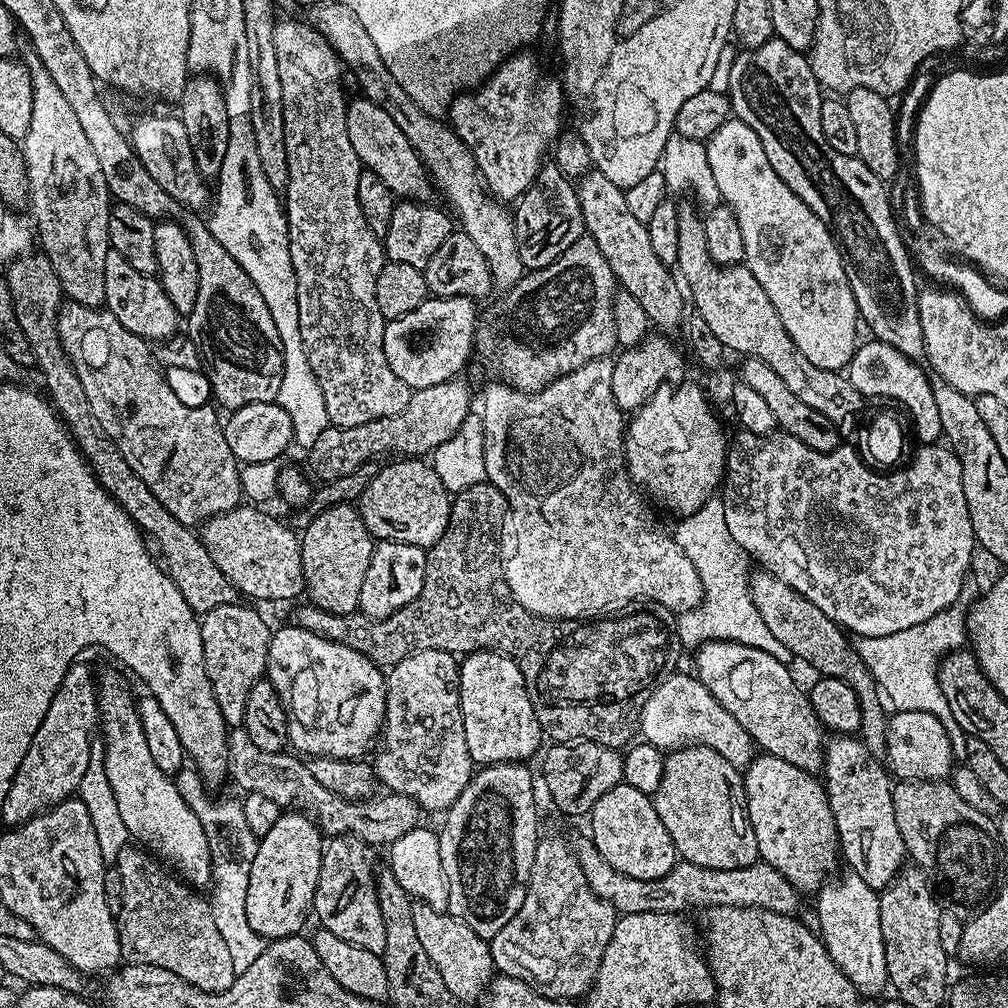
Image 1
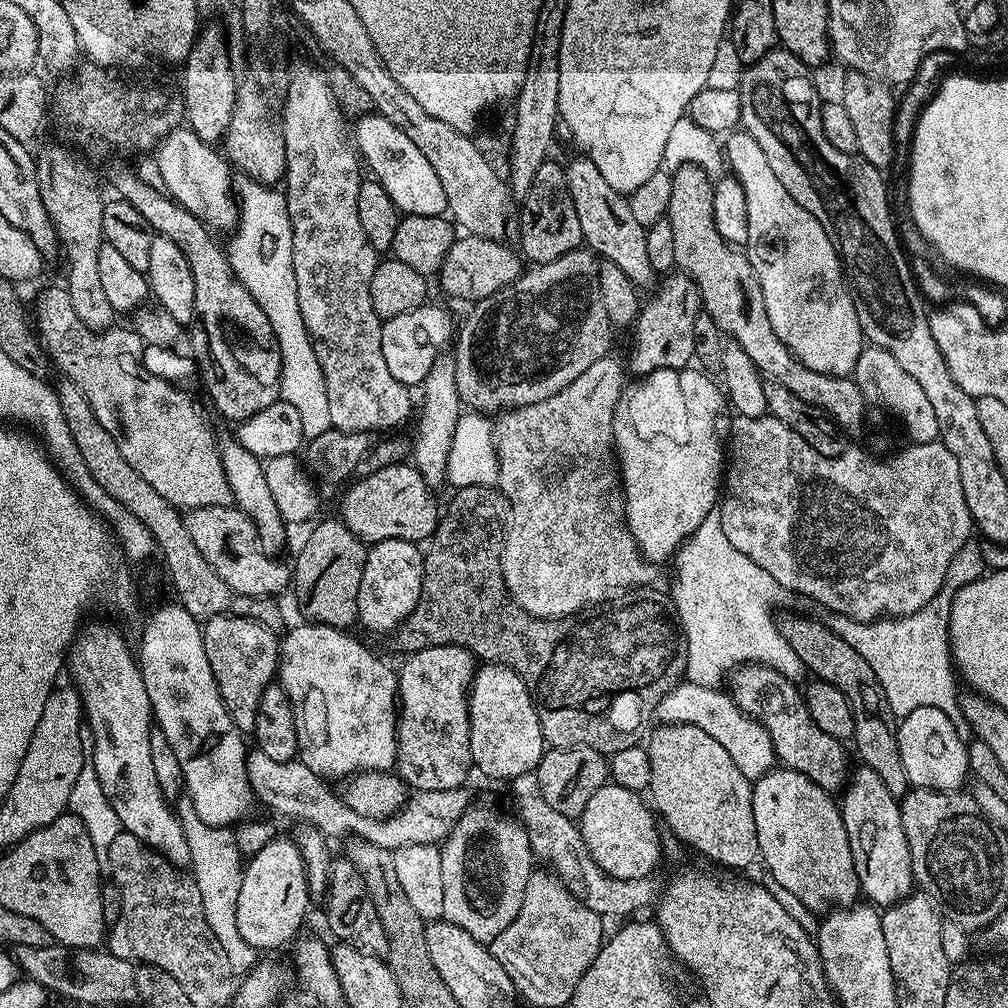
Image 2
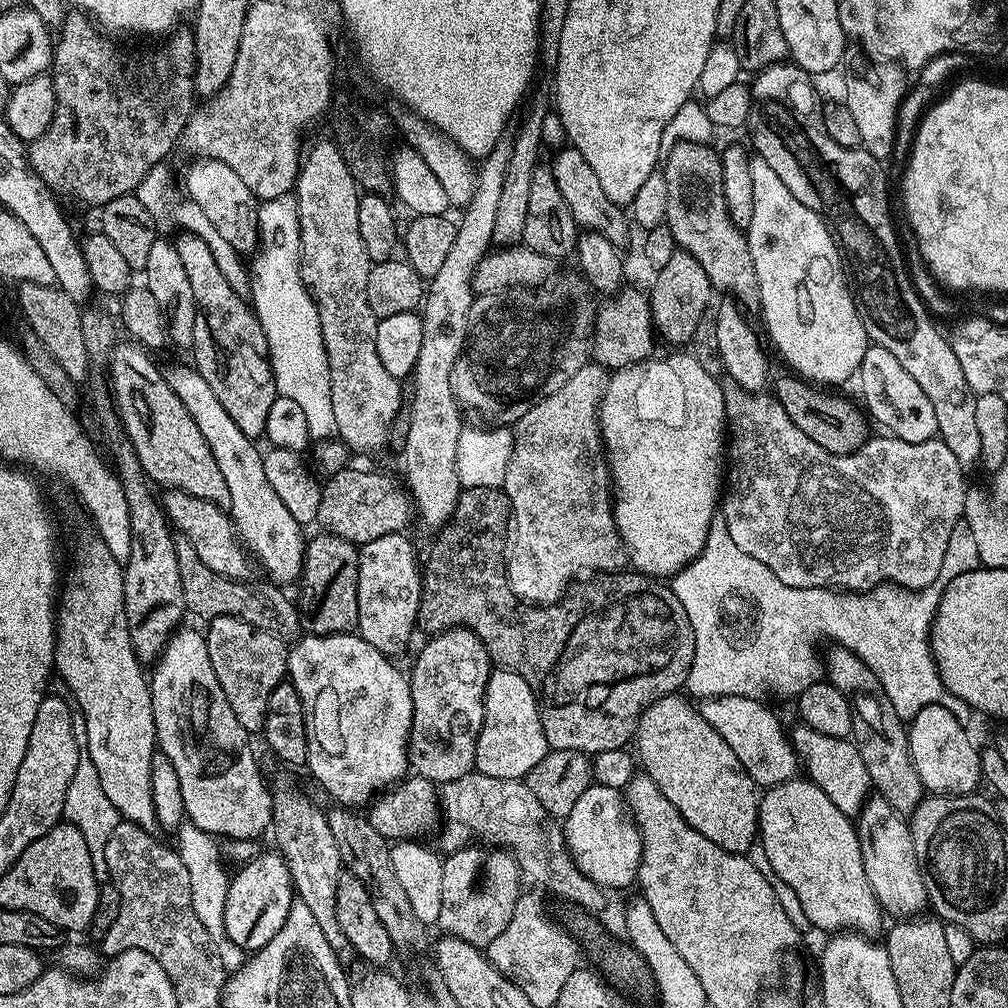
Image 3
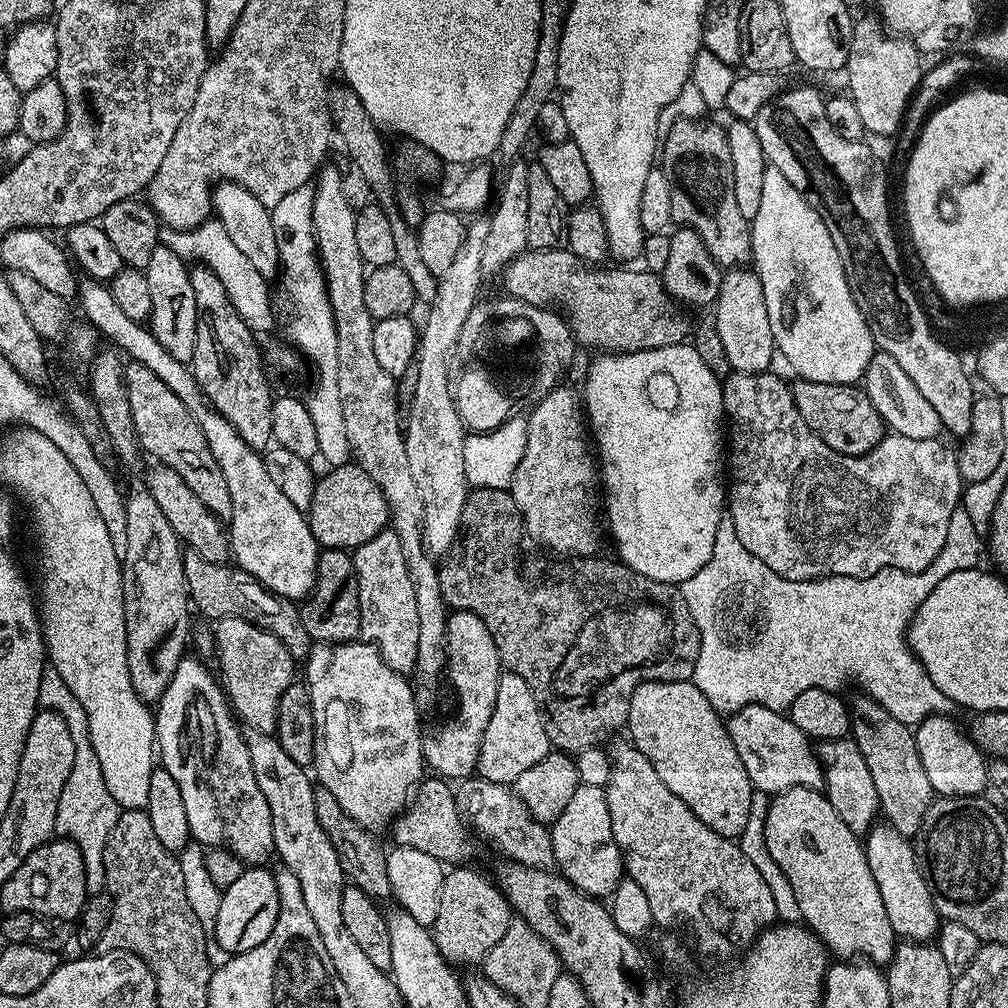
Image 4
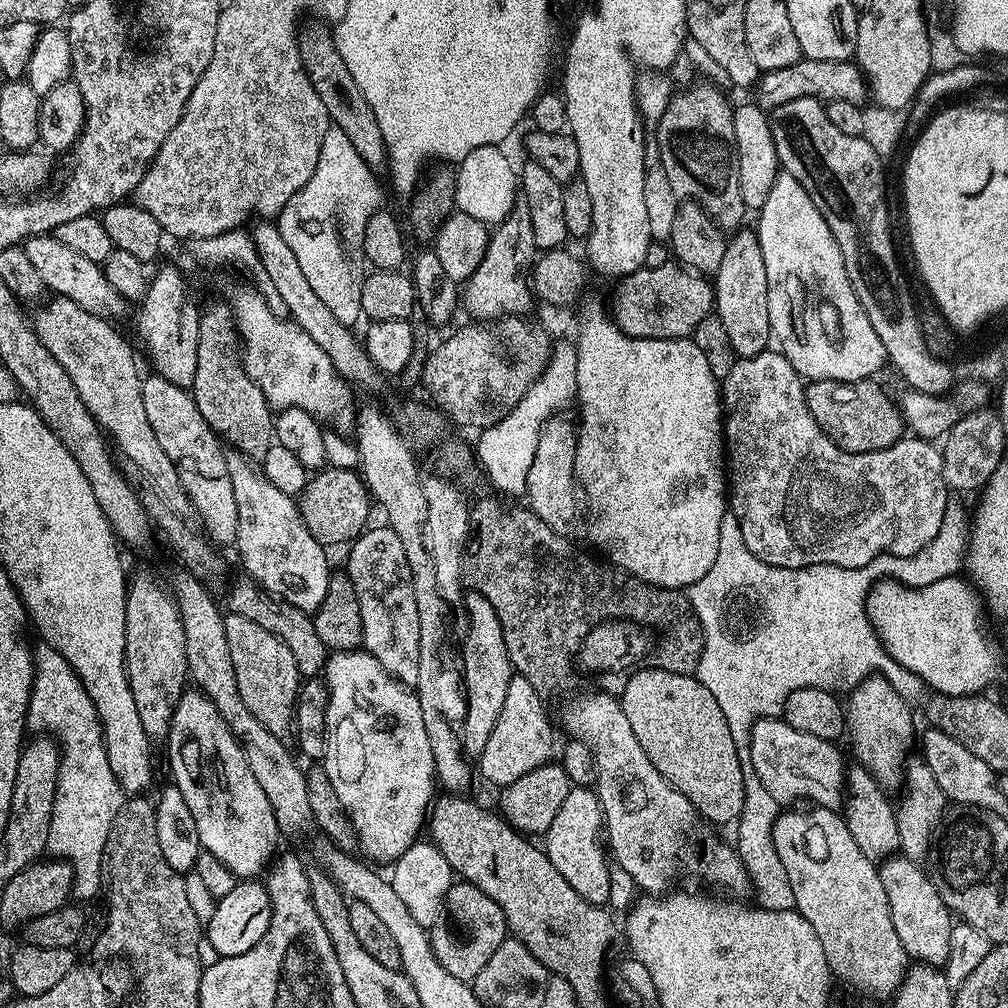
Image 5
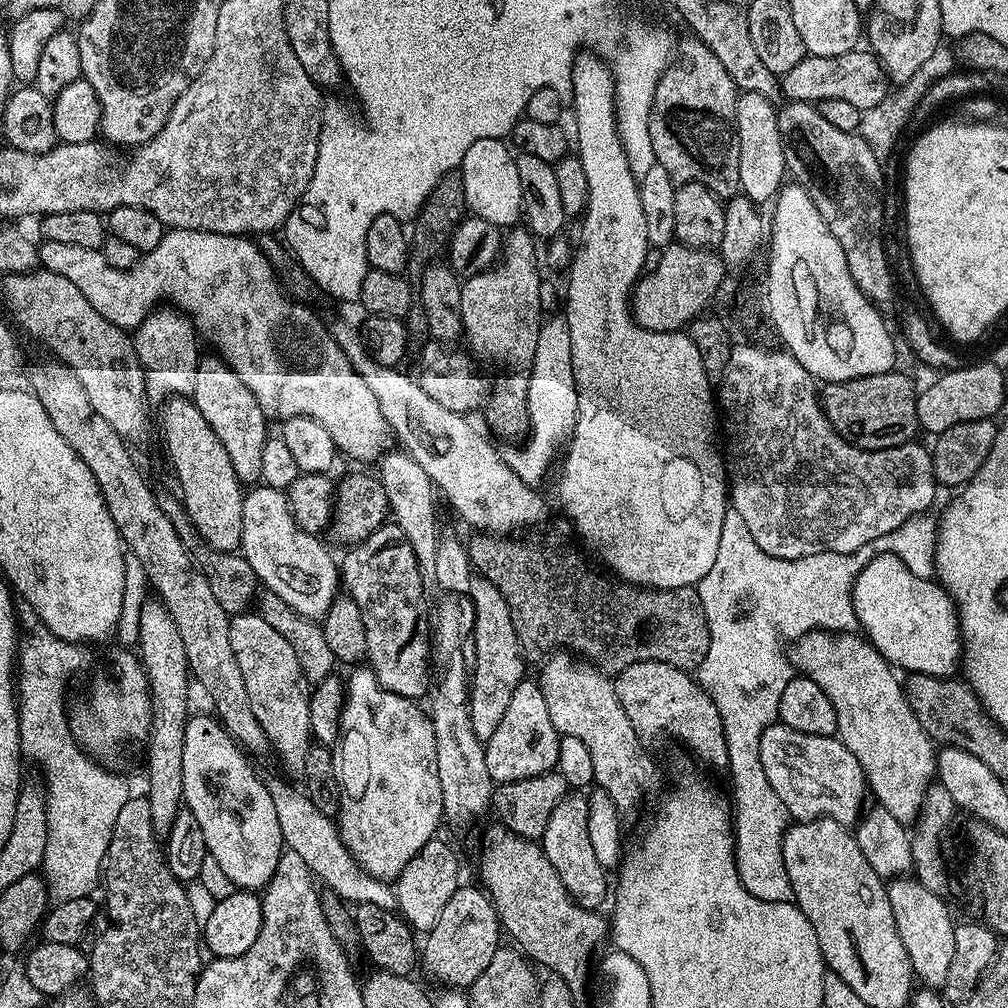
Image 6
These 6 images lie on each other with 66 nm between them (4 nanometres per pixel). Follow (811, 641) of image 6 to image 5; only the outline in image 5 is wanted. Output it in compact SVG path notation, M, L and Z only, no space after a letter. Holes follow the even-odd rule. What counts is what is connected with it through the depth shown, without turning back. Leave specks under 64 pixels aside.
M879 674L868 677L847 696L846 732L849 737L852 735L852 748L860 759L857 761L880 783L881 788L899 789L905 783L905 764L913 751L909 701L901 698L891 682Z

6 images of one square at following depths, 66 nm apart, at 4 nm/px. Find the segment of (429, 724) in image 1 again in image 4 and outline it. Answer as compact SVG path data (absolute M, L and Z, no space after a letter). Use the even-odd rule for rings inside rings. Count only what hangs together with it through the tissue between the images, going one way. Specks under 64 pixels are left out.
M453 611L448 618L448 663L446 665L446 680L452 683L456 691L456 713L452 720L441 726L440 732L432 732L423 737L424 763L432 768L437 777L447 778L452 782L460 782L471 777L477 771L476 763L482 746L482 738L486 734L486 726L490 722L490 714L494 714L494 698L498 698L498 682L502 675L502 665L498 646L494 646L494 638L486 628L486 622L473 612Z

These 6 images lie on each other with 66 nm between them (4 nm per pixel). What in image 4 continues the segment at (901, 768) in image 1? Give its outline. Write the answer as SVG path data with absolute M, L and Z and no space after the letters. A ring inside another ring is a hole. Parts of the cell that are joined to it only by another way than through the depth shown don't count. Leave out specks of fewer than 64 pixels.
M937 714L927 716L921 724L915 725L917 750L923 769L937 797L981 795L988 788L989 761L971 735L965 729L963 732L956 728L952 718L948 714Z

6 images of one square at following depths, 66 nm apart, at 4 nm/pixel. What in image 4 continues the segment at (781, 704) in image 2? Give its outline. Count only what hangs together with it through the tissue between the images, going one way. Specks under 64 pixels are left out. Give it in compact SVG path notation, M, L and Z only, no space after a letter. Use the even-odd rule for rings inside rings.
M851 738L843 740L826 740L819 745L818 755L820 765L824 768L824 787L830 806L838 813L838 818L850 826L854 835L863 837L873 831L878 817L881 815L878 793L874 788L873 779L870 778L869 767L862 758L862 753Z

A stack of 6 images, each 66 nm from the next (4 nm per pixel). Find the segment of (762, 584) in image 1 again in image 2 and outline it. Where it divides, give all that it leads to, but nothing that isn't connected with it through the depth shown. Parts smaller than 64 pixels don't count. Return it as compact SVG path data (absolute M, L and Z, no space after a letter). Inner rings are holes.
M788 614L779 619L780 633L790 643L791 649L798 654L801 665L812 672L815 679L829 682L845 694L854 714L854 734L852 746L860 756L860 762L868 767L886 783L886 788L898 798L902 798L910 785L898 754L895 732L896 720L889 709L885 692L878 682L878 676L870 668L866 658L859 654L850 643L834 634L831 625L800 614Z

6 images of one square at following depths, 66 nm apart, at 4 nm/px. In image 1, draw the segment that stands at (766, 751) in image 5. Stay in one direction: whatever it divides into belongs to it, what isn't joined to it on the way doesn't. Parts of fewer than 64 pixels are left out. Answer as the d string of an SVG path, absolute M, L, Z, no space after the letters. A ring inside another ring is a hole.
M695 675L667 676L654 691L648 693L648 700L638 713L640 732L645 741L661 750L686 748L689 744L705 744L710 750L718 750L726 762L738 769L745 769L754 755L754 745L750 734L742 730L734 714L710 694L710 690L697 680Z

